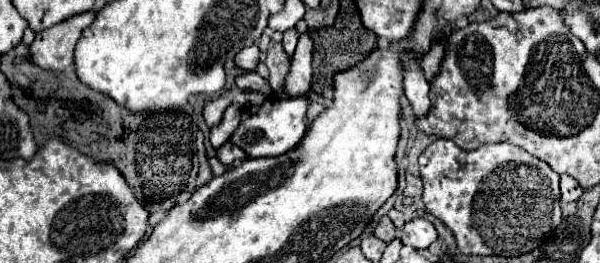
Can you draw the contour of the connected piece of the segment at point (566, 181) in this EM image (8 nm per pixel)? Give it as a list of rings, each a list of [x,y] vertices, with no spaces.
[[[560,175],[560,191],[560,201],[562,203],[575,201],[575,199],[579,199],[581,193],[583,193],[583,189],[579,187],[579,183],[577,183],[573,177],[569,177],[569,175]]]

